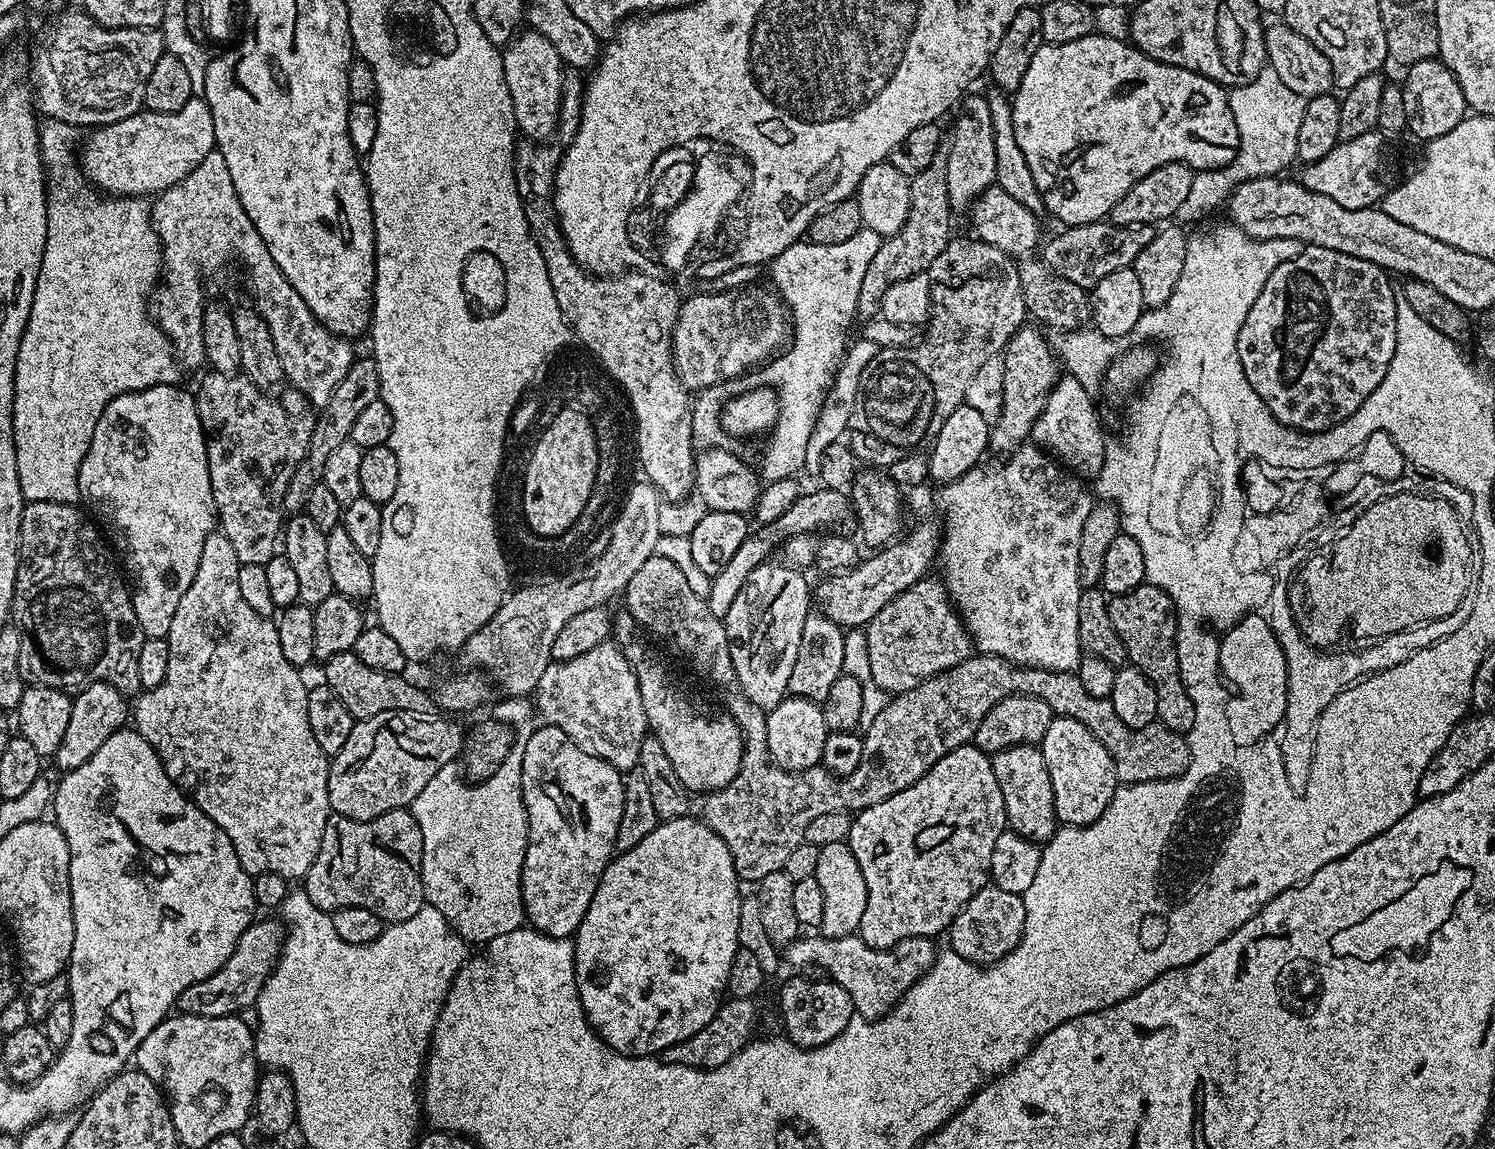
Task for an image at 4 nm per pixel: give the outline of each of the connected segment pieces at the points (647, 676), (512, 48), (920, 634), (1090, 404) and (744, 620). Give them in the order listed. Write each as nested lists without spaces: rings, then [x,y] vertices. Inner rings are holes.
[[[626,610],[615,613],[612,636],[636,671],[638,690],[642,694],[642,706],[646,710],[651,735],[662,742],[662,750],[666,750],[670,757],[682,786],[686,786],[689,793],[703,794],[716,792],[734,782],[742,766],[744,753],[744,735],[734,717],[724,710],[720,710],[720,713],[695,712],[687,694],[676,685],[671,670],[656,661],[651,646],[643,640],[645,637],[636,620]]]
[[[531,30],[521,31],[503,49],[506,86],[510,90],[510,102],[514,106],[514,118],[521,137],[532,142],[544,142],[560,120],[560,103],[564,100],[564,72],[566,65],[558,50]]]
[[[925,578],[920,580],[910,590],[898,594],[866,626],[868,638],[868,653],[870,654],[870,680],[877,684],[883,692],[895,694],[905,692],[914,686],[918,686],[924,680],[930,680],[933,676],[939,676],[949,672],[954,666],[958,666],[968,656],[973,655],[974,645],[967,628],[960,618],[943,579]]]
[[[1074,374],[1061,375],[1046,400],[1042,414],[1035,420],[1030,438],[1037,447],[1063,463],[1069,471],[1092,480],[1102,473],[1108,441],[1106,442],[1096,406],[1089,392],[1089,387],[1081,383]]]
[[[765,562],[753,570],[738,591],[728,616],[723,618],[739,691],[744,693],[747,700],[754,702],[754,706],[765,710],[778,706],[789,695],[790,670],[794,670],[794,658],[798,658],[798,642],[802,642],[802,626],[810,611],[810,584],[808,588],[804,581],[805,573],[783,562],[772,563]]]

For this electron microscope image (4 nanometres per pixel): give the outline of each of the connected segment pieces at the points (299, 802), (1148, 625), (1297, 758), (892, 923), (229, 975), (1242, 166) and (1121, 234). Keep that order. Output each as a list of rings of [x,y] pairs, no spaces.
[[[217,530],[206,538],[206,546],[202,546],[202,558],[198,562],[198,574],[194,574],[194,582],[190,582],[190,590],[182,594],[182,602],[178,602],[178,610],[174,610],[167,642],[170,646],[170,666],[166,666],[166,678],[158,686],[139,693],[134,704],[134,728],[154,746],[158,758],[164,763],[166,774],[184,791],[208,817],[230,838],[234,850],[238,854],[238,862],[255,878],[258,874],[273,872],[282,874],[290,882],[299,881],[308,875],[310,866],[314,866],[314,858],[318,858],[318,850],[322,846],[322,834],[326,830],[326,822],[332,812],[330,794],[328,793],[328,768],[330,758],[318,746],[314,734],[310,731],[310,721],[306,715],[306,698],[309,685],[304,684],[301,669],[286,662],[286,654],[282,654],[282,642],[278,642],[276,620],[254,614],[254,609],[242,598],[242,589],[238,587],[238,554],[234,554],[234,546],[230,546],[230,538]]]
[[[1145,582],[1126,594],[1111,597],[1108,609],[1110,622],[1114,622],[1114,630],[1118,630],[1118,638],[1122,638],[1126,646],[1127,663],[1142,670],[1154,686],[1154,694],[1158,698],[1157,721],[1170,730],[1187,734],[1194,726],[1194,702],[1190,702],[1190,694],[1182,682],[1178,666],[1176,610],[1172,599],[1158,586]]]
[[[1290,554],[1281,557],[1273,568],[1274,579],[1271,598],[1266,605],[1266,616],[1283,652],[1288,652],[1287,658],[1290,658],[1290,667],[1287,670],[1292,670],[1292,677],[1288,679],[1287,710],[1283,727],[1283,730],[1285,730],[1278,743],[1290,786],[1294,787],[1294,790],[1303,792],[1309,782],[1310,769],[1313,766],[1316,733],[1322,711],[1328,709],[1333,701],[1353,684],[1359,683],[1365,677],[1372,676],[1374,673],[1390,669],[1391,666],[1401,665],[1418,650],[1425,649],[1426,646],[1433,645],[1434,642],[1450,637],[1455,631],[1460,630],[1465,625],[1466,619],[1470,618],[1470,613],[1474,608],[1477,586],[1474,582],[1470,584],[1469,594],[1464,596],[1463,603],[1458,606],[1458,610],[1454,614],[1450,614],[1446,618],[1432,620],[1431,623],[1422,624],[1417,628],[1395,632],[1380,648],[1372,648],[1368,652],[1362,652],[1360,656],[1324,656],[1324,658],[1316,658],[1314,650],[1300,644],[1300,628],[1292,616],[1287,597],[1294,576],[1294,569],[1297,569],[1300,564],[1300,560],[1297,560],[1295,556]]]
[[[975,743],[958,746],[958,750],[950,750],[946,758],[942,758],[935,764],[918,782],[906,786],[906,790],[898,790],[890,798],[878,802],[874,806],[864,808],[852,816],[852,825],[848,831],[846,843],[850,850],[854,850],[854,858],[858,858],[858,866],[862,866],[862,878],[866,878],[866,910],[862,914],[859,937],[871,946],[871,948],[893,948],[898,942],[915,936],[935,937],[935,932],[943,933],[952,920],[989,883],[990,854],[994,854],[994,842],[998,842],[998,834],[1006,830],[1008,815],[1002,802],[1002,790],[998,786],[998,778],[994,778],[992,769],[992,756],[977,748]]]
[[[264,920],[261,922],[254,922],[242,934],[242,938],[238,938],[238,946],[234,950],[234,954],[230,954],[230,958],[226,958],[226,962],[214,974],[210,974],[210,978],[202,978],[202,982],[194,982],[194,986],[190,986],[186,990],[182,990],[182,994],[176,999],[175,1011],[186,1016],[201,1016],[202,1018],[222,1018],[223,1016],[234,1016],[239,1014],[243,1008],[251,1008],[255,1005],[256,999],[260,997],[260,991],[264,985],[265,980],[268,979],[272,969],[275,968],[277,959],[282,951],[281,945],[278,943],[278,936],[276,940],[276,924],[272,920]]]
[[[1266,66],[1252,79],[1249,84],[1233,87],[1228,92],[1230,110],[1234,114],[1234,122],[1238,126],[1240,147],[1235,158],[1226,166],[1211,170],[1196,172],[1194,182],[1190,185],[1190,194],[1186,194],[1182,206],[1178,206],[1174,220],[1177,225],[1189,226],[1195,220],[1206,215],[1226,198],[1231,197],[1232,190],[1246,180],[1252,180],[1258,175],[1258,170],[1272,170],[1276,164],[1276,148],[1289,147],[1290,137],[1293,135],[1294,126],[1302,122],[1305,97],[1294,94],[1282,78],[1271,66]]]
[[[1097,222],[1095,224],[1073,224],[1065,227],[1048,245],[1042,248],[1042,258],[1062,278],[1074,282],[1074,286],[1082,286],[1090,290],[1106,274],[1114,274],[1114,270],[1132,267],[1132,263],[1150,246],[1150,242],[1156,236],[1158,228],[1156,224],[1131,224],[1130,226],[1118,226],[1111,222]]]

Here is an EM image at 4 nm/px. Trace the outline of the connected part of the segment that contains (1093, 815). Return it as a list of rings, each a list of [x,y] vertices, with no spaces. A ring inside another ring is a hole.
[[[1057,716],[1050,722],[1050,730],[1046,730],[1042,751],[1046,758],[1046,770],[1050,770],[1050,782],[1054,786],[1057,821],[1064,826],[1073,824],[1081,828],[1102,818],[1118,787],[1114,762],[1106,746],[1102,746],[1102,742],[1098,742],[1098,738],[1082,726],[1082,722]]]

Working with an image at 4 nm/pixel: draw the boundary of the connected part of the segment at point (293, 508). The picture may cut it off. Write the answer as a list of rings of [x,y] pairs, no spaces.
[[[371,358],[353,359],[350,370],[346,370],[346,378],[342,378],[342,382],[338,382],[338,386],[334,386],[334,394],[330,394],[326,406],[319,409],[314,434],[310,434],[310,446],[306,450],[306,458],[302,458],[302,462],[298,462],[294,474],[290,474],[290,486],[286,486],[284,495],[284,507],[289,513],[303,513],[310,490],[314,486],[318,486],[324,479],[326,458],[330,458],[331,452],[349,439],[350,429],[354,427],[358,413],[367,404],[378,399],[380,399],[380,379],[375,360]]]

